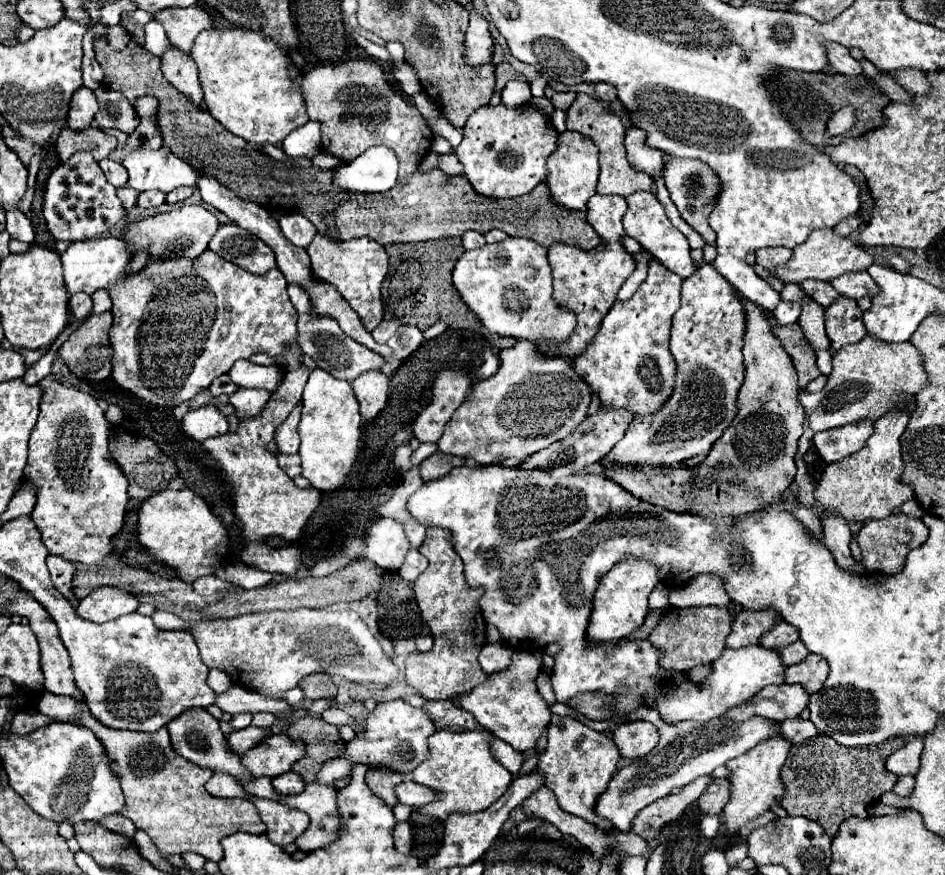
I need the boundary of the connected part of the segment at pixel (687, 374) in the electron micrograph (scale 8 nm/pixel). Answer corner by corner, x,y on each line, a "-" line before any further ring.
702,261
700,269
684,279
682,283
682,307
674,315
670,351
678,365
676,387
672,399
664,405
664,411
652,415
652,419
640,419
640,423
632,423
626,435
614,445
614,449
600,459
602,467
644,467
644,465
676,465
684,459
696,455
708,455
710,447
716,439
722,437
724,429
732,423
736,415
736,399
738,391
744,383
744,357
742,357
742,339
746,329
744,307
738,299
736,289
706,261

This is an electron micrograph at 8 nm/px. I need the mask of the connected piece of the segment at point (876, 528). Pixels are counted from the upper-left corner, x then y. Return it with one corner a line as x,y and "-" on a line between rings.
904,513
898,515
890,515
886,519
878,519
878,521
866,521
864,527
860,529
856,541
860,545
862,563
866,565
866,571
870,573
900,573
904,563
906,563
906,555
920,547
928,537
928,527
914,517
908,517

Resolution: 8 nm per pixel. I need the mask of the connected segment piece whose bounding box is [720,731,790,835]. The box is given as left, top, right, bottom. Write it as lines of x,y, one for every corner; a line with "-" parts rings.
774,731
768,739
760,741
752,751
744,753
728,763
730,773
726,779
730,781
730,801
724,807
722,817
720,817
722,825
728,829
728,833
738,835
740,829
748,821
752,821
752,819
764,815
766,811
770,811
772,807
780,805
780,799
784,797
780,769
788,757
788,751
790,751
790,741
784,739
780,731

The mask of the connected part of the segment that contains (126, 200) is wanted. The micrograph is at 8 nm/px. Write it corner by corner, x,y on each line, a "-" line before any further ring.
120,187
118,191
118,197
120,197
120,201
122,201
122,207
128,211
128,209
132,209
134,205
136,205
136,197
138,197
138,191
134,191
132,187

